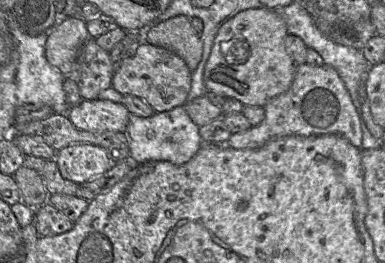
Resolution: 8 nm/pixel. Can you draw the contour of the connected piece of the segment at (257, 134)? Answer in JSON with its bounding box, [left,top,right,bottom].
[226,65,362,149]

